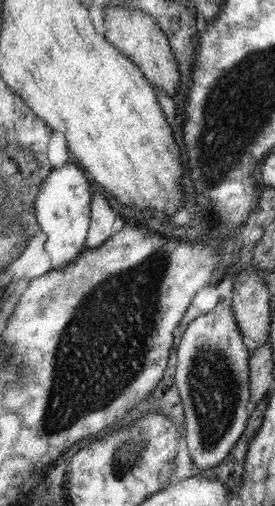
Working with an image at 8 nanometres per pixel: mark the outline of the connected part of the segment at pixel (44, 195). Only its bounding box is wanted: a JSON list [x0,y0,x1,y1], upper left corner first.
[34,162,91,269]

